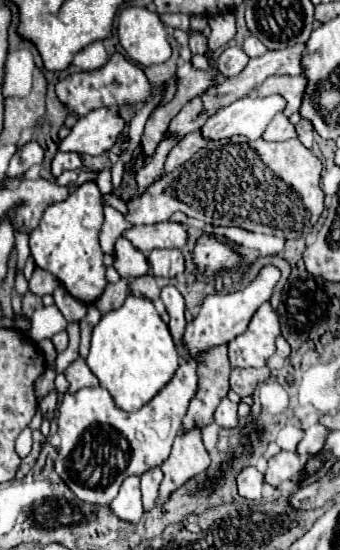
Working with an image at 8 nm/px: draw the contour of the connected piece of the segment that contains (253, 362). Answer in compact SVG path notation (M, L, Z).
M264 302L252 316L244 334L228 344L228 358L232 368L260 368L274 354L274 338L280 334L276 312Z

